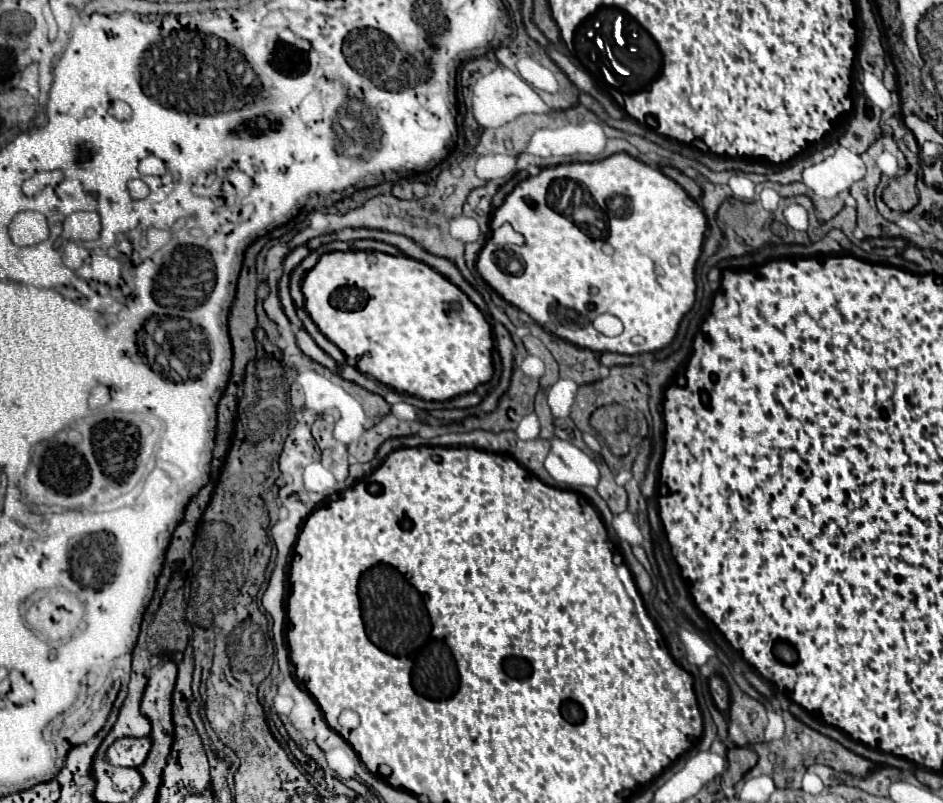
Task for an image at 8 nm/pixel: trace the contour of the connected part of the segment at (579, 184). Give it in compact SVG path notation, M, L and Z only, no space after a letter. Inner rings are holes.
M616 153L616 155L610 155L602 161L592 161L592 163L566 163L566 165L544 167L544 169L540 169L538 175L532 175L532 177L520 181L512 189L512 193L506 195L504 203L494 211L494 217L490 223L490 227L500 227L504 221L508 221L508 223L512 223L512 227L522 227L522 235L526 237L526 245L514 247L512 249L514 255L494 255L498 247L488 241L478 255L476 269L482 275L482 279L492 289L496 289L508 303L512 303L518 309L522 309L524 313L528 313L538 325L542 325L546 331L552 331L560 339L566 339L578 347L586 347L586 349L600 351L600 353L602 351L614 351L614 353L636 355L636 353L644 353L644 351L658 351L674 339L684 313L690 311L690 307L694 305L694 299L696 299L694 267L696 267L696 261L698 261L698 255L700 255L700 249L704 243L706 217L698 205L688 205L686 199L688 199L686 191L674 179L666 177L658 167L650 167L646 163L640 163L636 157L632 157L628 153ZM502 259L512 259L512 261L508 261L504 265L504 263L500 263ZM600 313L614 313L624 323L624 331L620 337L606 337L592 327L592 321Z

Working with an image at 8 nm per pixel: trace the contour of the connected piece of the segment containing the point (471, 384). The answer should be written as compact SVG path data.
M332 251L332 253L324 253L318 259L318 263L306 273L306 277L302 281L302 293L306 297L306 309L308 309L310 317L314 319L318 329L336 347L342 349L346 359L350 363L354 363L358 367L358 371L362 371L364 375L372 375L380 383L384 383L384 385L388 385L400 393L408 393L408 395L428 399L428 401L446 401L446 399L458 397L462 393L474 391L476 385L486 383L492 377L492 329L490 329L486 317L454 283L450 283L444 275L440 275L436 269L428 267L422 261L416 261L416 259L410 259L404 255L396 257L396 255L388 255L388 253L380 253L380 251Z

